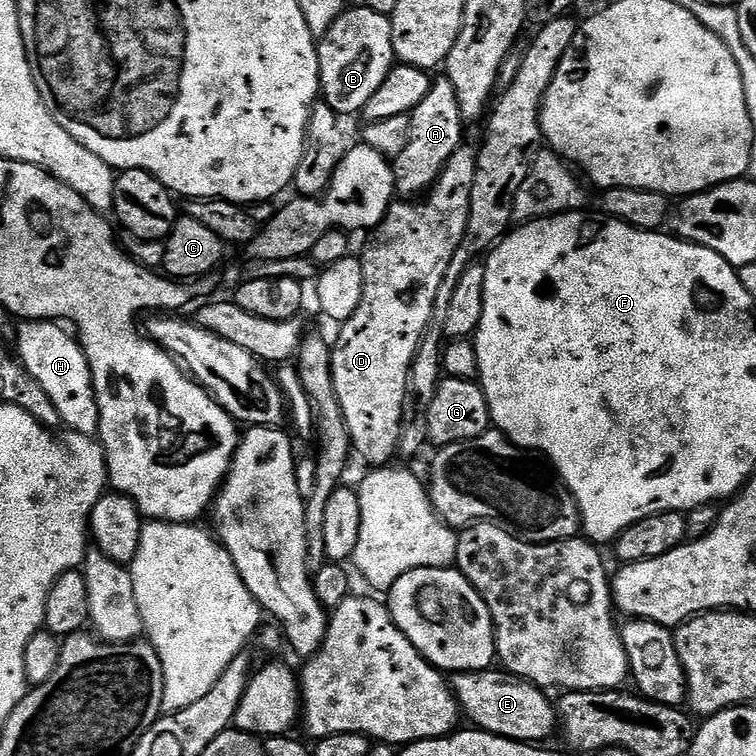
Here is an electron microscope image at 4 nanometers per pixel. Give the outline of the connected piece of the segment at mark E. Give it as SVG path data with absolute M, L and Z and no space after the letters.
M485 670L482 672L457 672L451 677L450 687L452 692L456 695L456 700L459 701L463 715L468 716L477 724L475 727L479 729L480 732L489 732L495 736L504 736L508 740L518 740L521 742L544 742L544 739L551 734L552 731L557 731L558 728L558 708L555 703L552 704L547 700L545 693L541 689L537 688L536 685L532 684L529 680L519 680L518 677L513 676L511 672L505 672L503 670Z

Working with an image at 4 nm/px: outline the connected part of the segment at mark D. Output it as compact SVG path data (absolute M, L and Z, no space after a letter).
M468 147L454 150L436 184L428 189L423 198L415 202L393 202L382 223L369 235L372 237L364 253L358 256L364 275L362 302L352 317L339 325L340 337L332 348L332 381L340 409L346 418L346 426L350 430L355 455L361 456L368 466L391 465L400 450L404 403L408 398L408 376L412 373L412 363L424 339L424 331L428 329L434 302L438 298L438 286L442 286L446 270L450 270L454 250L458 250L466 234L478 155L475 147Z

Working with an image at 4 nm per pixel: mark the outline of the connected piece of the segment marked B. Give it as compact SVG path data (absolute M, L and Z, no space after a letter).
M363 6L345 7L344 13L337 18L334 26L330 26L330 30L326 30L326 34L319 37L316 53L320 67L320 91L323 103L330 105L344 118L348 118L351 112L363 113L366 102L370 102L370 97L378 91L378 86L386 82L390 70L397 63L392 41L392 18L378 14L378 10L370 10Z

